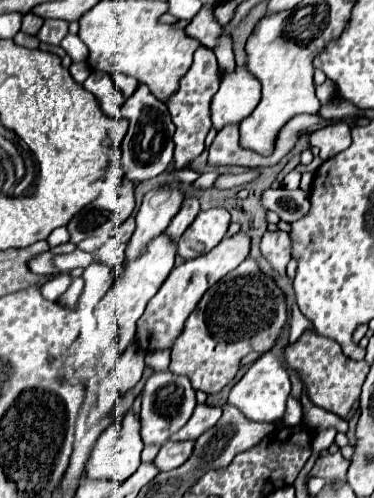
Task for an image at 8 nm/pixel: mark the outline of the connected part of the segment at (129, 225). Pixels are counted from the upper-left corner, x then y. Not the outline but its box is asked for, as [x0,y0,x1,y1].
[114,217,136,243]

